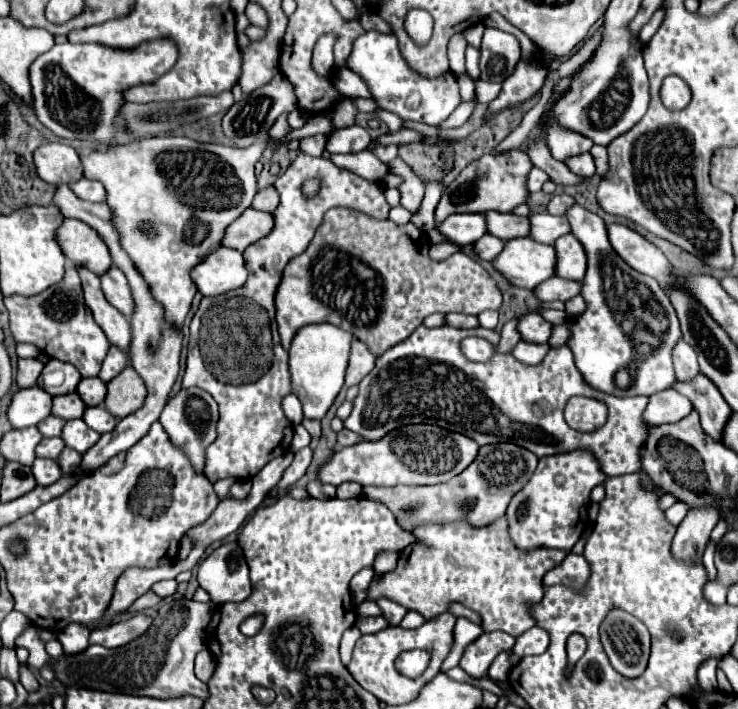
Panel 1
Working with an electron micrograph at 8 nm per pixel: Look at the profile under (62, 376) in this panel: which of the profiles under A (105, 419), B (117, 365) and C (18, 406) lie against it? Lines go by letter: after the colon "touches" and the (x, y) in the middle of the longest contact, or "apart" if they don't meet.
A: apart
B: apart
C: touches (44, 390)

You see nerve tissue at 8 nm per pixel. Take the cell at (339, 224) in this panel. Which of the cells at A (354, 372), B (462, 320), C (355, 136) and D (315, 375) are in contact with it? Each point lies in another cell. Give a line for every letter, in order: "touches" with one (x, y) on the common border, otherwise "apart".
A: touches (366, 346)
B: touches (461, 313)
C: apart
D: touches (321, 322)

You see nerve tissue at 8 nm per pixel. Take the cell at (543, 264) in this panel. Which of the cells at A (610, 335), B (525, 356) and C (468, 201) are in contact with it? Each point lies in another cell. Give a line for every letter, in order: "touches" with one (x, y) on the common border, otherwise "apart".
A: apart
B: apart
C: apart

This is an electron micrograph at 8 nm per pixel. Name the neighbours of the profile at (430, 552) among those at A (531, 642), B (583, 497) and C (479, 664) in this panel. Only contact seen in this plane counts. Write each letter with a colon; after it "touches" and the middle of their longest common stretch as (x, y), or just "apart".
A: touches (525, 631)
B: touches (528, 550)
C: touches (501, 631)

